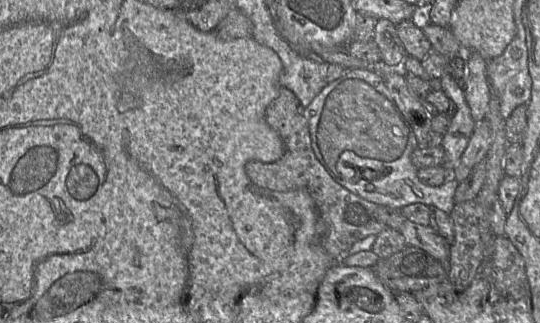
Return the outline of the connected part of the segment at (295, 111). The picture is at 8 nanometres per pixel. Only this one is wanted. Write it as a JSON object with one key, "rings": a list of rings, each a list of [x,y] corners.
{"rings":[[[280,86],[278,96],[268,106],[265,117],[269,126],[283,140],[285,152],[273,163],[247,162],[245,172],[255,185],[264,189],[277,192],[307,190],[315,202],[321,223],[322,246],[334,260],[341,262],[345,256],[350,255],[348,251],[355,242],[369,235],[377,236],[388,226],[377,214],[379,205],[344,188],[317,159],[311,145],[309,124],[304,109],[294,92]]]}

